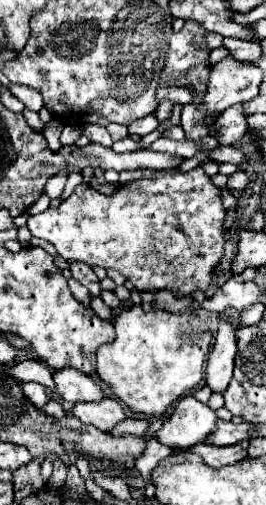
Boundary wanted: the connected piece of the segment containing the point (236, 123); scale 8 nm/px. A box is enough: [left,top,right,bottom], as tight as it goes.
[215,105,247,145]

